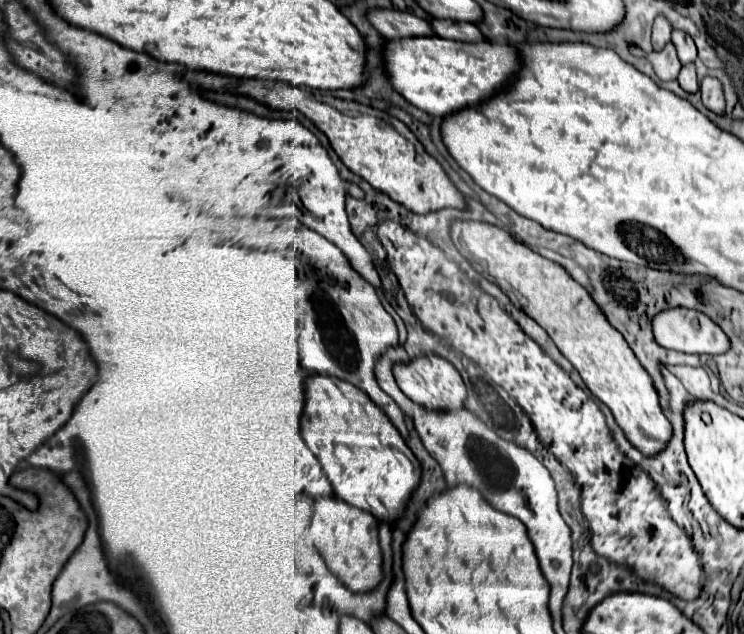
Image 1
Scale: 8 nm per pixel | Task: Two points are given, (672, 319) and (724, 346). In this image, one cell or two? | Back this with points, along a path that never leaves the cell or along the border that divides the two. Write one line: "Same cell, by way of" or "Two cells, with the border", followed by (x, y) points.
Same cell, by way of (691, 339)

